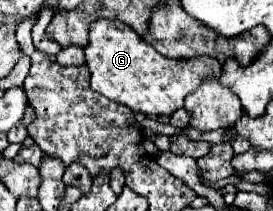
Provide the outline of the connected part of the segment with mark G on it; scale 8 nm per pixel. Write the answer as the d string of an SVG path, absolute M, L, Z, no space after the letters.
M96 20L90 28L90 44L84 52L86 66L92 74L92 88L108 100L146 116L170 116L184 106L184 98L204 80L216 80L222 76L222 64L210 56L186 62L164 58L132 28L120 24L120 20Z

